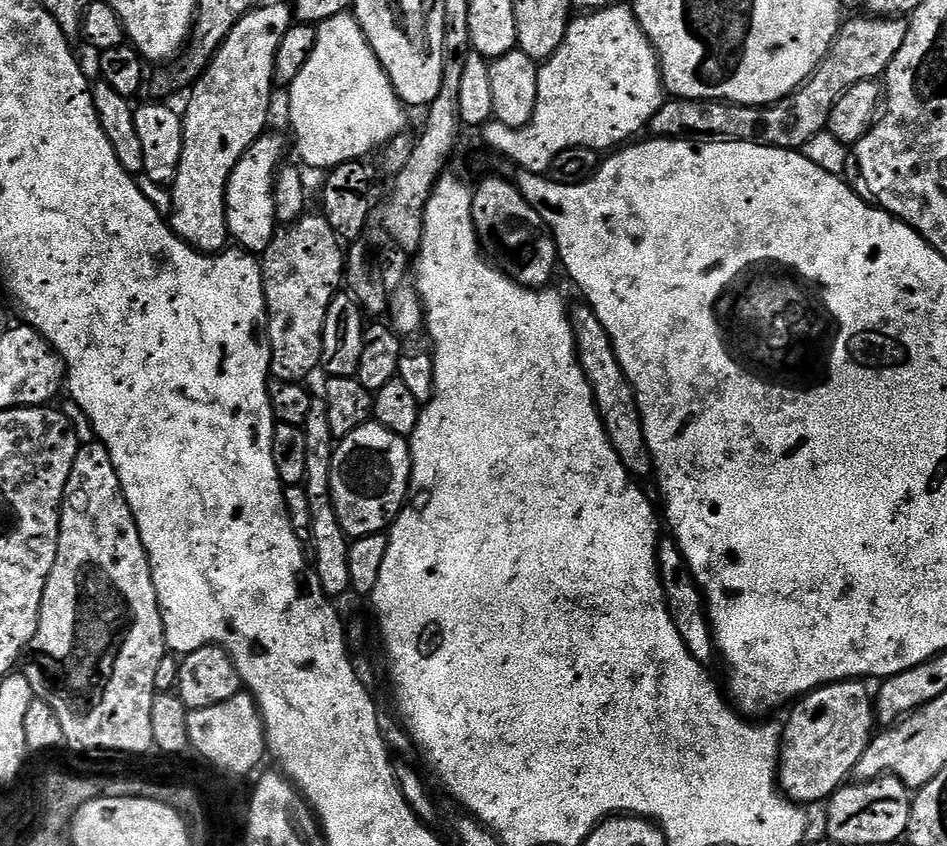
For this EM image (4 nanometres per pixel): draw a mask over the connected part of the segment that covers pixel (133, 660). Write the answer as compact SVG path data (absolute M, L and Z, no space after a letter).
M99 442L81 443L78 454L74 458L74 470L70 470L68 485L64 491L64 501L60 507L60 537L58 538L58 554L54 562L54 570L50 570L50 578L46 582L46 590L42 594L42 610L38 630L30 645L32 661L23 665L22 671L30 682L35 699L46 702L54 714L58 714L58 722L62 726L64 744L76 752L133 752L140 756L143 752L152 752L154 730L150 730L150 706L154 706L156 687L154 674L158 674L158 662L166 655L164 643L164 623L158 606L158 594L154 590L154 578L150 570L148 555L140 537L134 514L124 497L124 491L118 478L118 470L114 462L110 462L110 454L106 446Z

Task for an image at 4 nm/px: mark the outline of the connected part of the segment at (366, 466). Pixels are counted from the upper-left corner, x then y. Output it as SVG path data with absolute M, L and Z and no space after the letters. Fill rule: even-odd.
M369 422L358 426L335 445L332 453L332 501L345 536L369 536L391 529L412 481L412 449L405 437L386 430L386 426Z

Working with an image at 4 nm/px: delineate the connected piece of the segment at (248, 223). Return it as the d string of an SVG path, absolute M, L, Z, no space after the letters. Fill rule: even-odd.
M266 132L252 143L250 150L246 150L246 154L242 154L238 166L234 166L230 174L230 182L226 190L228 235L235 243L237 240L240 243L237 245L249 254L263 254L278 231L274 214L274 186L276 174L285 159L283 156L283 138Z

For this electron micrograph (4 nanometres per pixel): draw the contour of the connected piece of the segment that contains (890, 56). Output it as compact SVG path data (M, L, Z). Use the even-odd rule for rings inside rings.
M863 15L857 20L845 19L841 23L823 62L803 85L796 89L791 99L778 100L771 106L753 106L668 98L658 110L658 114L654 114L647 131L661 140L715 138L754 142L771 148L802 150L810 142L810 138L814 138L814 134L827 129L834 102L838 102L838 98L842 98L842 94L850 90L850 86L858 86L858 82L880 80L887 72L890 62L894 62L894 54L902 50L902 42L906 42L907 19Z

